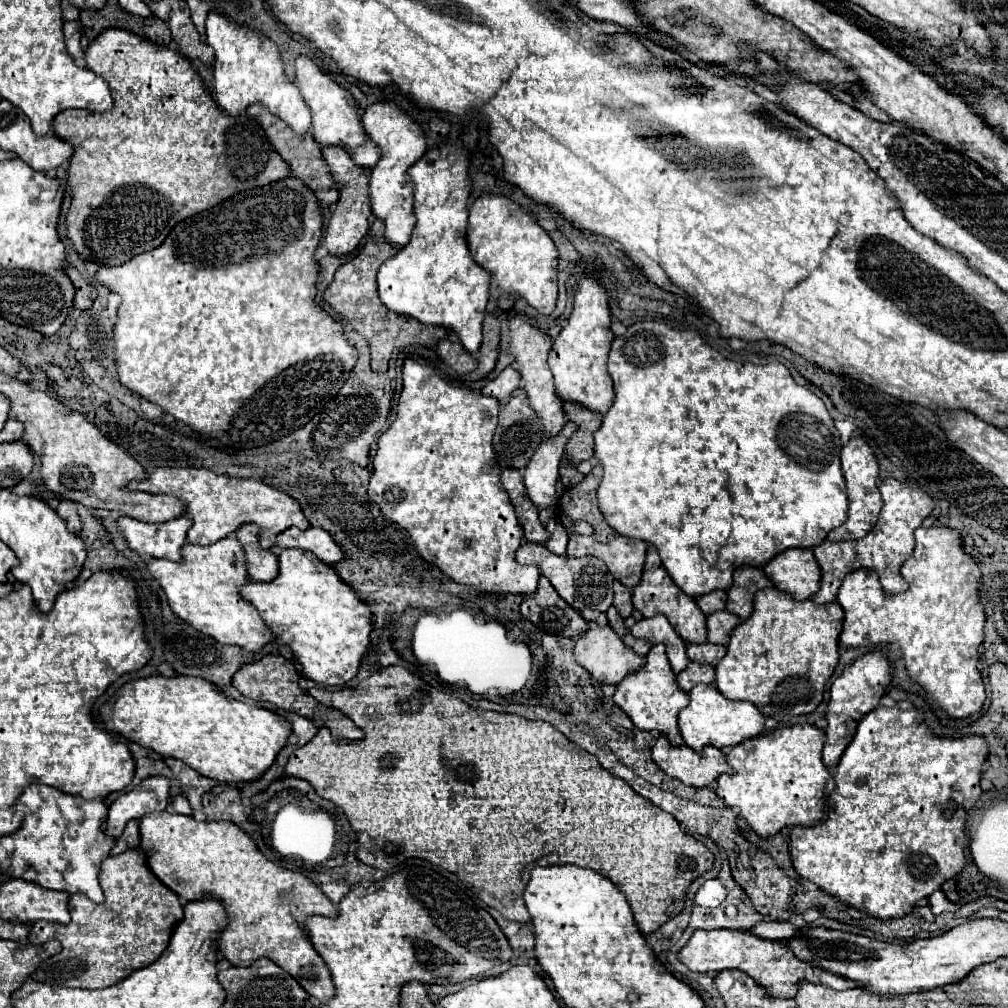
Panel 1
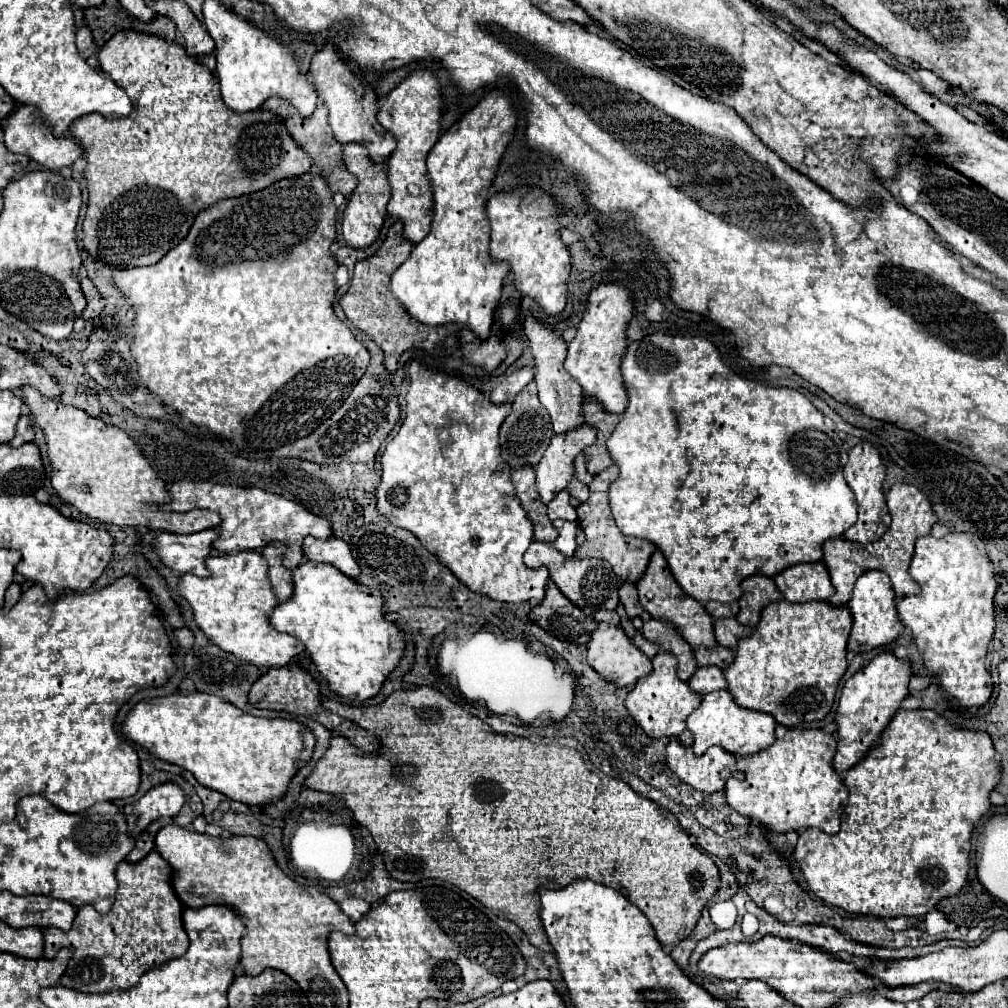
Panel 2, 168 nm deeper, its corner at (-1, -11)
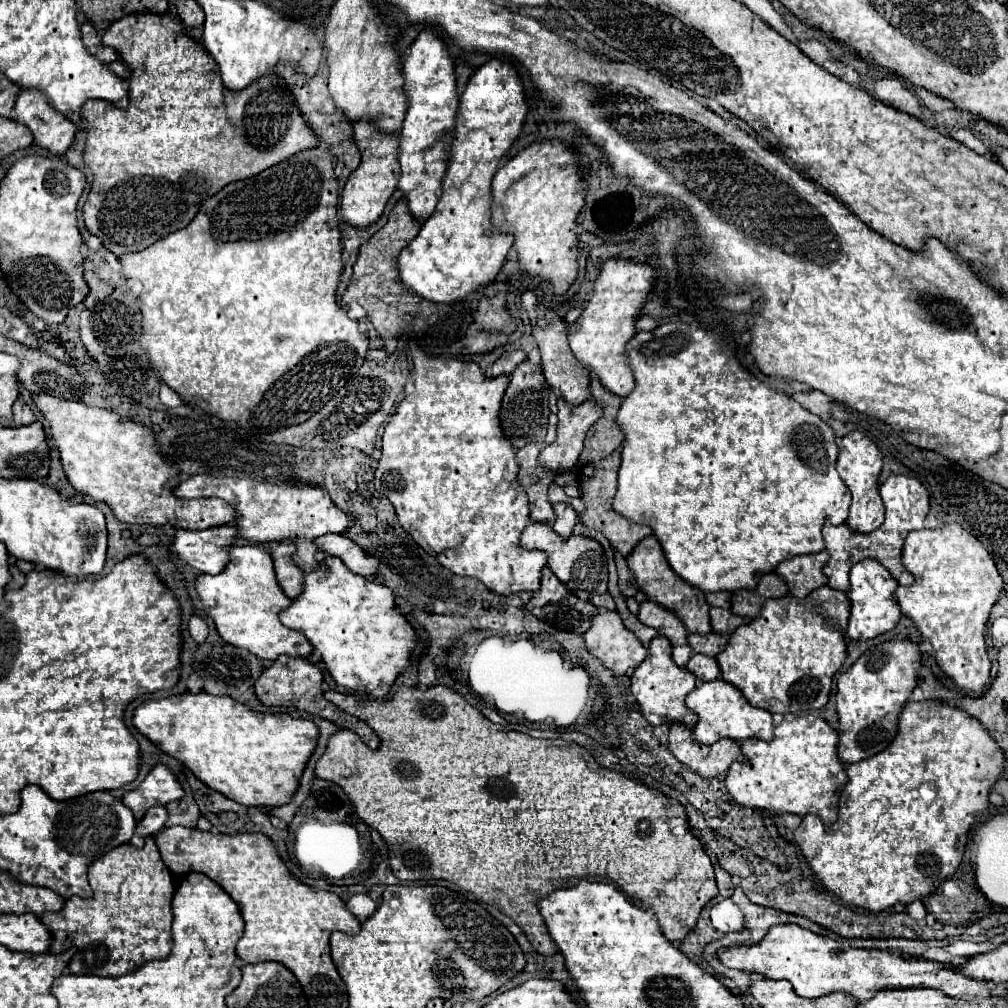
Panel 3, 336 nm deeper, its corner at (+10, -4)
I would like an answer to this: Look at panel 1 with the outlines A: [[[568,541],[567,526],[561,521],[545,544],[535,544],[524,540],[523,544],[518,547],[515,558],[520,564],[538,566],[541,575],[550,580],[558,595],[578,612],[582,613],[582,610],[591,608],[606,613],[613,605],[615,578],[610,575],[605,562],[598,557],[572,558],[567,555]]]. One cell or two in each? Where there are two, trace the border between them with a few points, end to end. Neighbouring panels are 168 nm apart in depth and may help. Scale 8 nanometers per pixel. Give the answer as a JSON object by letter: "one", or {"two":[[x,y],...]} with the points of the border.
{"A":{"two":[[544,545],[559,555],[566,555]]}}

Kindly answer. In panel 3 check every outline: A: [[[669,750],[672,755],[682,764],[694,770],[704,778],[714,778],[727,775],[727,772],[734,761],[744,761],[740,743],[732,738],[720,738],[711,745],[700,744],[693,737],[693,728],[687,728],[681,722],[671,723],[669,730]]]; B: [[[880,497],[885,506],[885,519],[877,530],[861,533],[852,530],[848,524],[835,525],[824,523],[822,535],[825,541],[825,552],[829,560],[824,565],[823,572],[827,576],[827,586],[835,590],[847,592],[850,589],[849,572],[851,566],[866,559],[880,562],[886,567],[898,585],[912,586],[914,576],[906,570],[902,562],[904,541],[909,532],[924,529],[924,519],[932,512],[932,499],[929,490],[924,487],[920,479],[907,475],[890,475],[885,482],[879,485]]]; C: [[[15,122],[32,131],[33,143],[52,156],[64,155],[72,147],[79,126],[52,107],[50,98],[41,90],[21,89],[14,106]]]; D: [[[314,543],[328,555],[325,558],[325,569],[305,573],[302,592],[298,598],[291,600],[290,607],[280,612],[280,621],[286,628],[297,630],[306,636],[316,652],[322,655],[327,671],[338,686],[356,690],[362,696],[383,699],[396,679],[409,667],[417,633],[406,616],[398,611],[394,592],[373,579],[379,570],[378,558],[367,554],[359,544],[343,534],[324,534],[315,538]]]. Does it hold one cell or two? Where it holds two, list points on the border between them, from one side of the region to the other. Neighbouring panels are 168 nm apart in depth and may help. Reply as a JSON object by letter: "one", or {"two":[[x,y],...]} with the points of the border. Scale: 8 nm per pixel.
{"A":"one","B":"one","C":"one","D":{"two":[[328,556],[336,556],[352,571],[372,578]]}}

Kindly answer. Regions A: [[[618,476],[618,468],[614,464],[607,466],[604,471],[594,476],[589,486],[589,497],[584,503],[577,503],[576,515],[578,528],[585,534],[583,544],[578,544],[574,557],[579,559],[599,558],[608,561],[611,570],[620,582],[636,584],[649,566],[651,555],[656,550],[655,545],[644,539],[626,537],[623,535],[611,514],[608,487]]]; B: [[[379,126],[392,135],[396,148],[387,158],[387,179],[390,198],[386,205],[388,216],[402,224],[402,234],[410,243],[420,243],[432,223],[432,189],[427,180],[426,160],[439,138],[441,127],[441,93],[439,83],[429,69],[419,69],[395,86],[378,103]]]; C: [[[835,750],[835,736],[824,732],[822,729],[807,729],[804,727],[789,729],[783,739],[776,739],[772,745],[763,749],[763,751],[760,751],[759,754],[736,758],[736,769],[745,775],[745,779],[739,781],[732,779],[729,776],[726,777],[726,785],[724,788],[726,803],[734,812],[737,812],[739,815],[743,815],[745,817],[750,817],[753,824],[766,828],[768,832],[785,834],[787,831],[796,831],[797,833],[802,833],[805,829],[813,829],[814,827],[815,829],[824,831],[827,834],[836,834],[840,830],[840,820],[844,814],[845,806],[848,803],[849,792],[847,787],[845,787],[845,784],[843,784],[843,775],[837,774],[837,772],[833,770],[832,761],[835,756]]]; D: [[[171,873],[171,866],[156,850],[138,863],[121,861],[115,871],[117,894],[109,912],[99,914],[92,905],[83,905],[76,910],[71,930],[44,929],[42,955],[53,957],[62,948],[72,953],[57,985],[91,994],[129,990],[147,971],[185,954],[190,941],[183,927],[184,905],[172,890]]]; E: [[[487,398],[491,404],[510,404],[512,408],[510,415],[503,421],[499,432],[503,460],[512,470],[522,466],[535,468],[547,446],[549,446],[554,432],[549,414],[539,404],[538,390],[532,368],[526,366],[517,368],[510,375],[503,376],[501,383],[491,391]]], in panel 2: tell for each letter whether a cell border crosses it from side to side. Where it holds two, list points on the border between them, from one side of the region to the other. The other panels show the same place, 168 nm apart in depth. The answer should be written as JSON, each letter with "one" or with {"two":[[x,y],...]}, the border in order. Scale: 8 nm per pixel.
{"A":"one","B":"one","C":"one","D":"one","E":{"two":[[533,380],[514,397],[511,404]]}}

